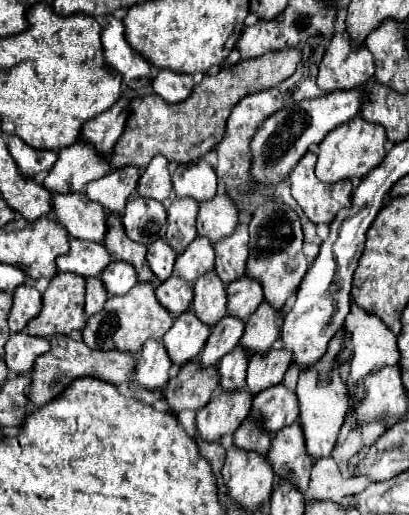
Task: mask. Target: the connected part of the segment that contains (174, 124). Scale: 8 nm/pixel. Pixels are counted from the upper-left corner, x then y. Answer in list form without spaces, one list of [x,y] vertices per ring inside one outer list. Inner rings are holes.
[[[299,50],[271,52],[253,60],[239,62],[235,66],[223,66],[217,74],[207,74],[203,82],[193,88],[193,94],[177,104],[167,104],[163,98],[155,94],[135,96],[129,104],[131,112],[121,138],[113,148],[109,166],[113,170],[119,170],[127,164],[137,168],[145,168],[149,164],[139,178],[137,194],[143,198],[153,198],[163,202],[171,194],[171,176],[167,170],[167,162],[191,164],[201,156],[205,156],[219,142],[219,138],[223,138],[225,122],[233,106],[249,94],[263,92],[287,80],[295,72],[297,64],[299,64]]]

